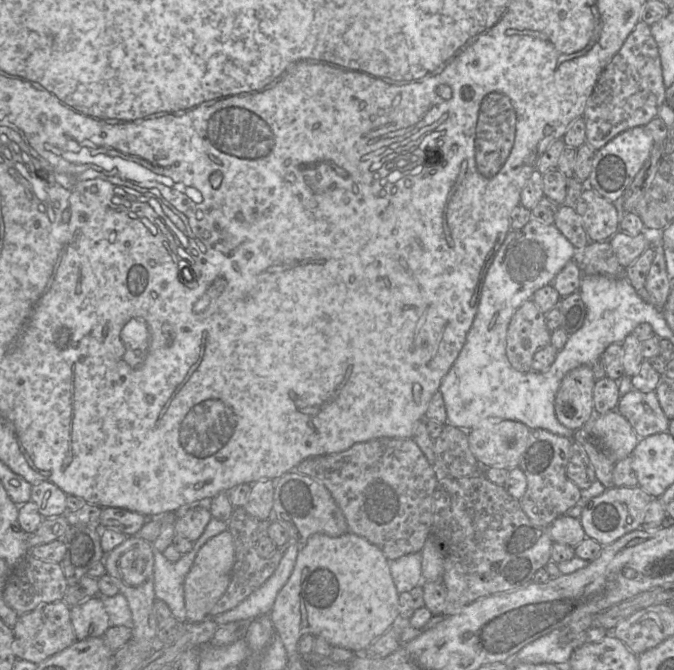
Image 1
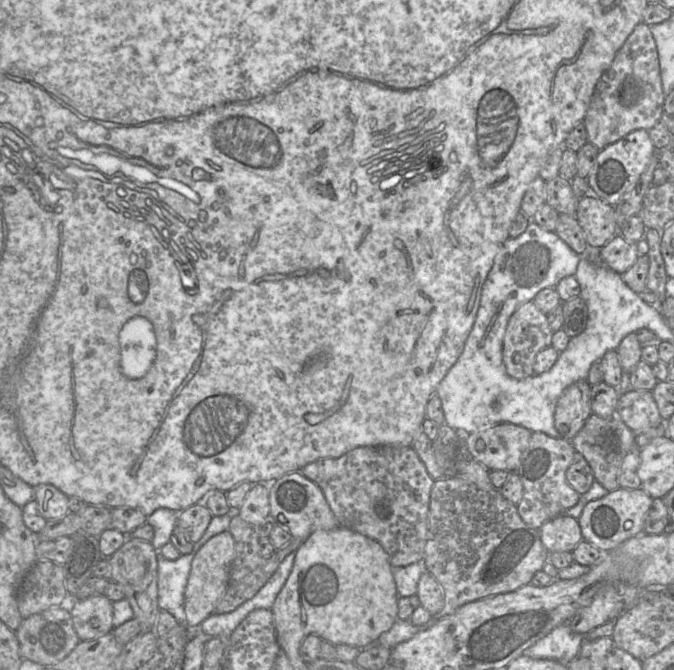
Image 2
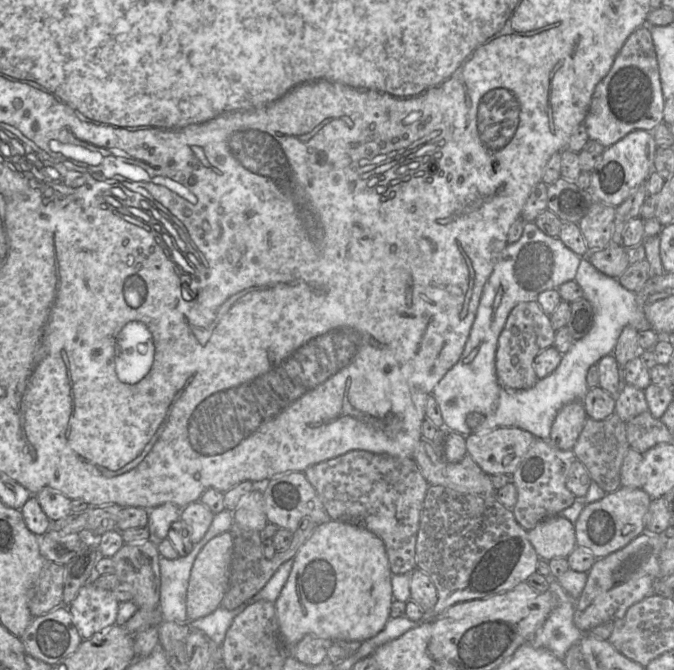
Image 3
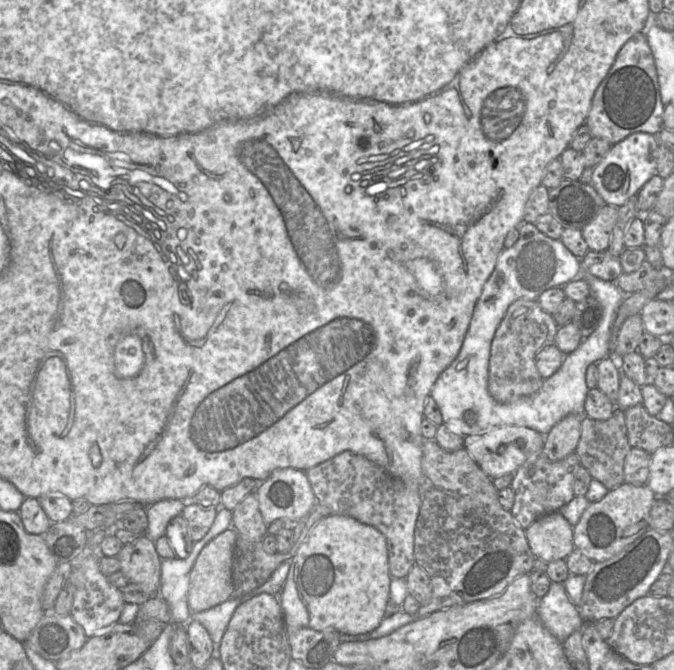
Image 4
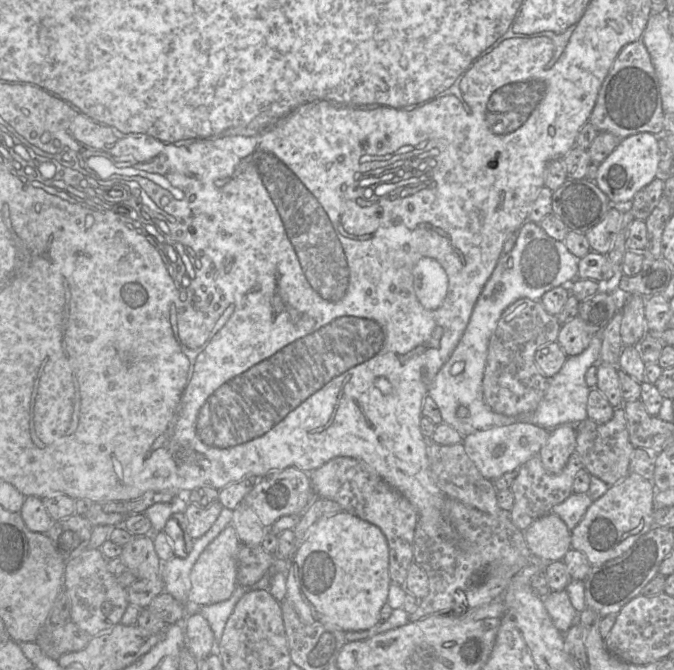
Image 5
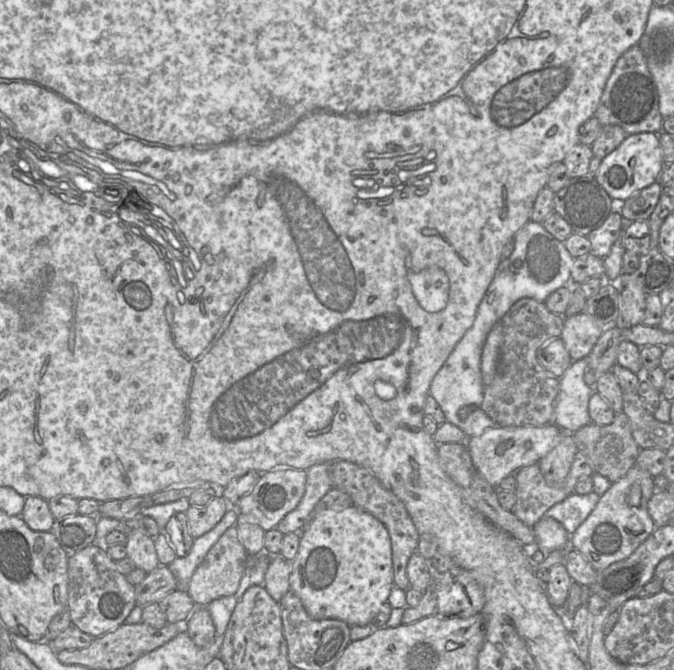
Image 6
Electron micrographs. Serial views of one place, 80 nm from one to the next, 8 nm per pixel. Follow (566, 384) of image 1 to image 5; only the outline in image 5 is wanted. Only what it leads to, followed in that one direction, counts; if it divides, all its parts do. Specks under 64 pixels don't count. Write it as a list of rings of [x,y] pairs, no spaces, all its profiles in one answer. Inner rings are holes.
[[[563,424],[550,431],[547,442],[539,452],[548,473],[559,474],[576,451],[576,424]]]

